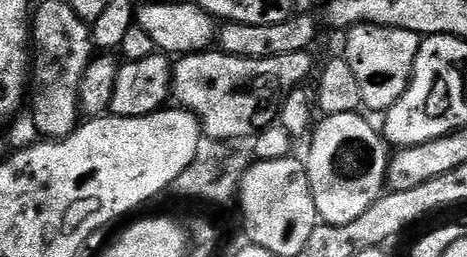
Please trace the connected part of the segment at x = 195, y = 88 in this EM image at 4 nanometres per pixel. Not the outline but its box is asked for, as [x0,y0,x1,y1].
[172,50,315,142]

